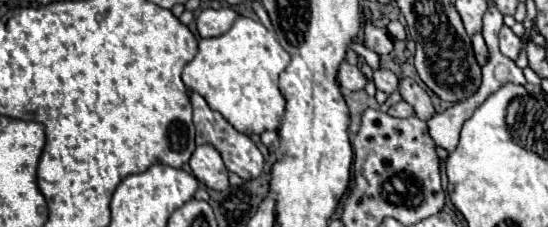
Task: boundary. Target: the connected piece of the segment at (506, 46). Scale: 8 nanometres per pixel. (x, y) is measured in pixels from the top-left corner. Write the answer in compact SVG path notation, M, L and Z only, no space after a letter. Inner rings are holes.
M502 26L502 30L500 30L500 52L502 52L506 58L516 60L518 54L522 52L522 48L524 48L522 40L520 40L508 26Z

